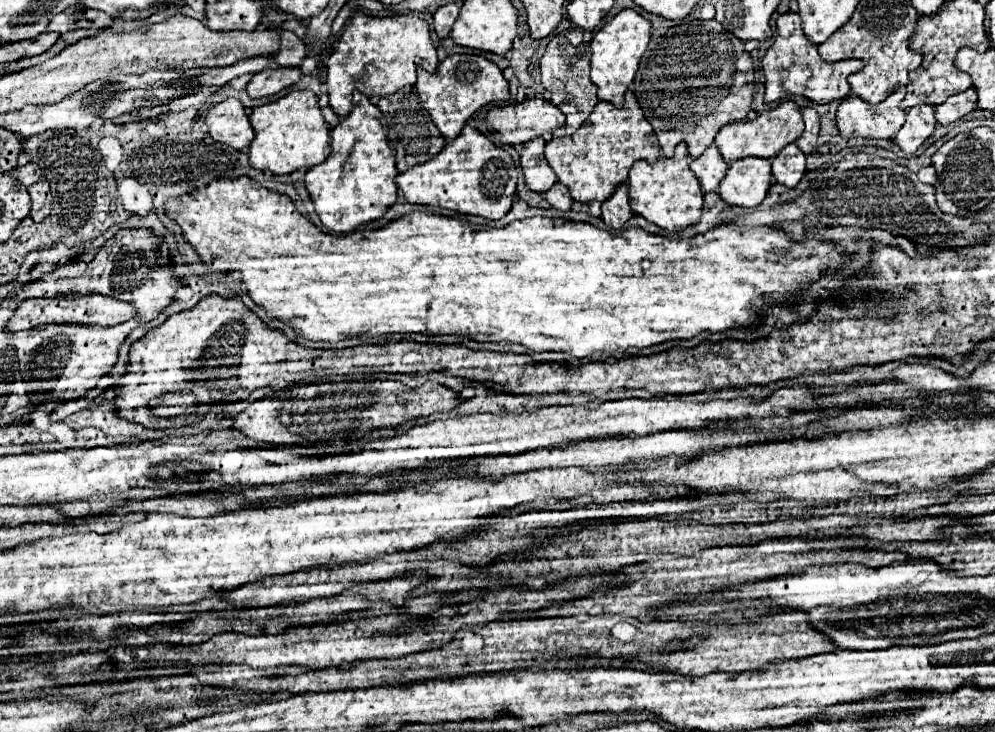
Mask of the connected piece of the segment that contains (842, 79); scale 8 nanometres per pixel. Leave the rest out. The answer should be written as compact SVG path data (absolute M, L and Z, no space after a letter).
M795 12L779 14L777 18L777 38L767 50L763 58L763 72L765 72L765 102L785 100L793 94L805 96L817 104L827 104L831 100L841 100L849 94L847 76L855 70L861 70L861 60L839 60L839 62L825 62L817 46L807 40L801 28L801 16Z

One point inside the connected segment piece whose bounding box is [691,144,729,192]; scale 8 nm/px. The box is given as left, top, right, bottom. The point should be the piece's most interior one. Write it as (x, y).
(710, 168)

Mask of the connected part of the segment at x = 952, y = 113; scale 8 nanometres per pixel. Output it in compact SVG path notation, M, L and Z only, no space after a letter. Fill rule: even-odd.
M967 88L961 94L955 94L947 98L943 104L935 106L935 116L939 124L951 124L963 116L967 116L971 110L977 108L977 92L975 88Z

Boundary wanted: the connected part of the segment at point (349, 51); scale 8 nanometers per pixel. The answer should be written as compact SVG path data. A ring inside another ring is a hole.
M357 12L343 30L337 50L327 62L327 94L329 106L337 116L347 116L353 109L353 90L365 96L387 96L417 80L417 60L429 72L437 70L437 52L431 42L429 26L419 16L367 16Z

